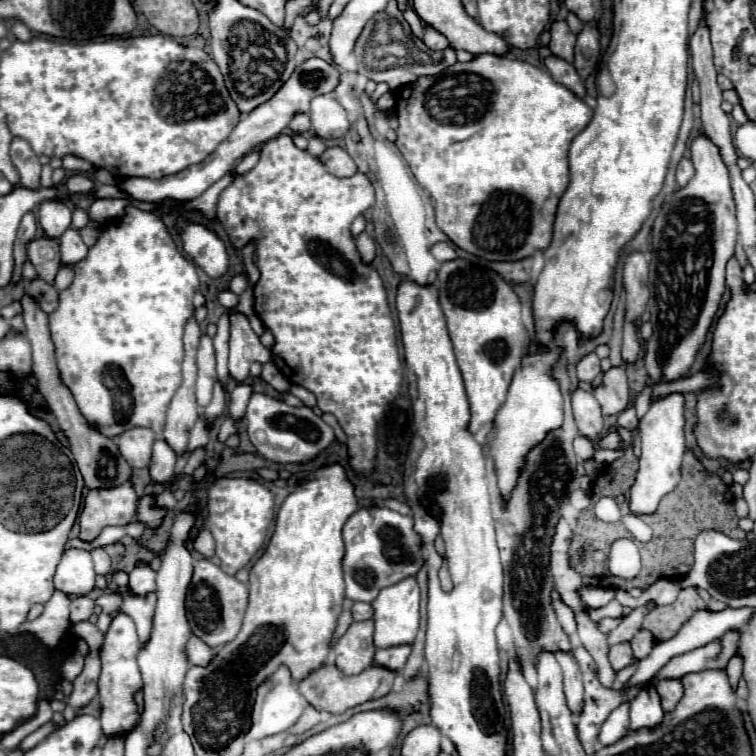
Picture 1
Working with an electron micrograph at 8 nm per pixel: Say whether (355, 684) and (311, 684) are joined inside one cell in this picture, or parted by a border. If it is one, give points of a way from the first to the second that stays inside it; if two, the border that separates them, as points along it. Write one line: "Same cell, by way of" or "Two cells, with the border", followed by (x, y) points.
Same cell, by way of (320, 685)

